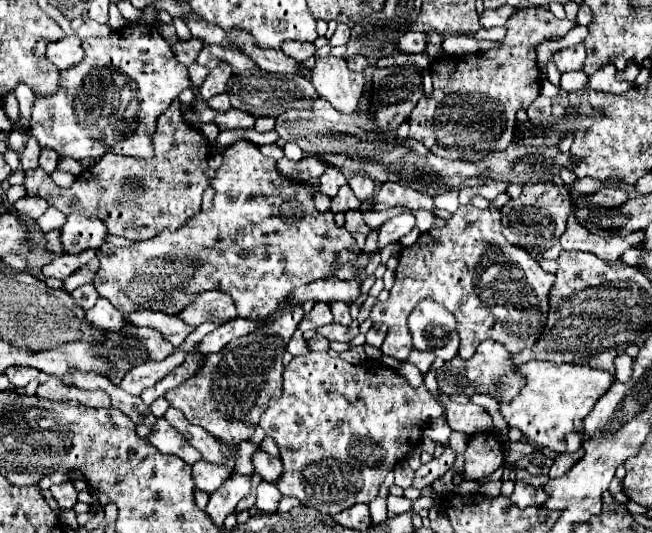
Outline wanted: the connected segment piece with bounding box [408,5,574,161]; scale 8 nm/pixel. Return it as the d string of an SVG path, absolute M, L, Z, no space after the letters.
M522 7L508 19L508 35L498 51L476 55L444 55L432 59L434 91L424 95L410 113L410 139L422 141L436 157L446 161L478 161L488 153L504 151L512 141L496 141L496 117L512 121L518 109L528 109L540 95L542 73L536 63L534 45L544 37L568 33L574 21L556 19L548 9Z

